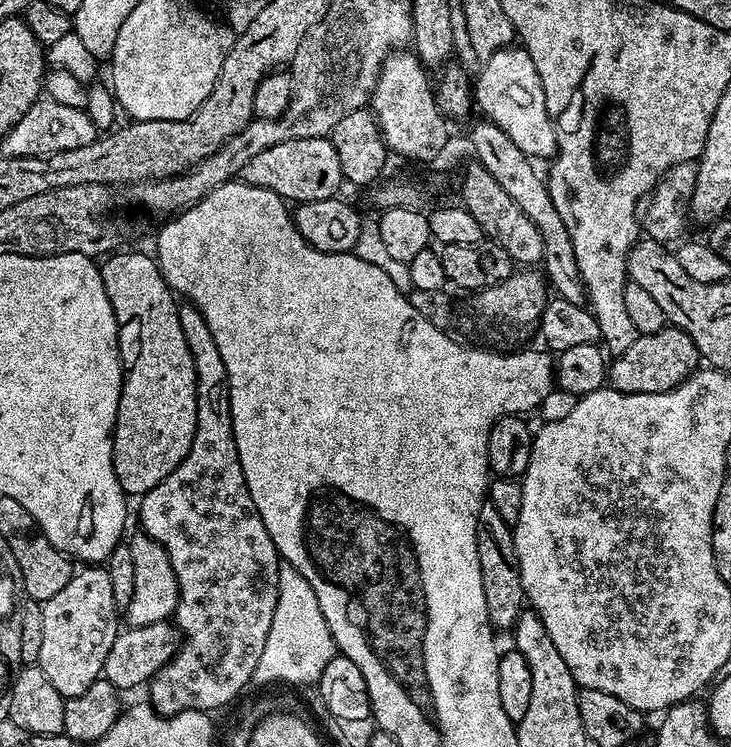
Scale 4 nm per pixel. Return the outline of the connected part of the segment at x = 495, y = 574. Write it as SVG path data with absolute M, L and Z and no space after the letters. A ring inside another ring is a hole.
M485 503L478 510L476 523L476 545L478 546L478 566L482 570L482 594L486 594L486 614L493 629L511 629L526 608L524 587L520 581L520 571L516 565L516 547L512 541L513 529L502 522L502 514L494 506Z

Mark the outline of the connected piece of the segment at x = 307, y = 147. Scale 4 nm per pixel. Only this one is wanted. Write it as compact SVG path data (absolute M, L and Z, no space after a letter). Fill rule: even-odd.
M328 136L278 142L278 146L270 146L270 150L262 150L262 154L250 158L250 162L242 166L239 179L250 186L270 190L285 202L296 204L318 202L322 198L336 196L340 184L345 183L342 166L338 166L338 153Z

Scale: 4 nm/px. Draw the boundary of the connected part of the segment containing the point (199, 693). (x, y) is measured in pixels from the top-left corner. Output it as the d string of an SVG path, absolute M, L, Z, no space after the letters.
M191 302L181 303L179 309L182 334L186 334L186 346L190 346L190 354L194 358L194 370L196 371L196 429L190 450L182 463L165 480L158 482L158 486L154 486L154 490L150 490L144 496L139 497L138 500L138 504L140 504L140 524L144 527L141 529L153 540L159 542L168 552L168 561L171 562L176 575L176 585L180 587L180 596L176 599L176 611L174 613L174 623L182 637L180 649L176 652L176 657L150 681L150 689L152 688L150 703L161 716L173 716L182 710L211 713L212 708L220 708L223 704L230 703L247 684L249 686L253 683L258 658L262 658L262 650L266 650L266 638L270 634L270 622L274 622L274 606L278 606L278 578L282 567L280 554L277 552L274 542L250 498L250 490L246 486L246 478L242 474L242 462L238 458L238 446L232 425L226 362L222 362L222 354L218 354L218 342L214 342L214 334L210 334L210 326L206 326L206 318L202 318L199 310Z

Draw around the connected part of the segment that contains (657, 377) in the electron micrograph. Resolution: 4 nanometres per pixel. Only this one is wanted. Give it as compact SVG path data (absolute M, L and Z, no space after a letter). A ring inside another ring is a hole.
M665 326L654 334L637 335L634 346L611 361L607 369L607 383L626 394L668 392L697 371L700 363L700 351L694 346L690 334L681 328Z

